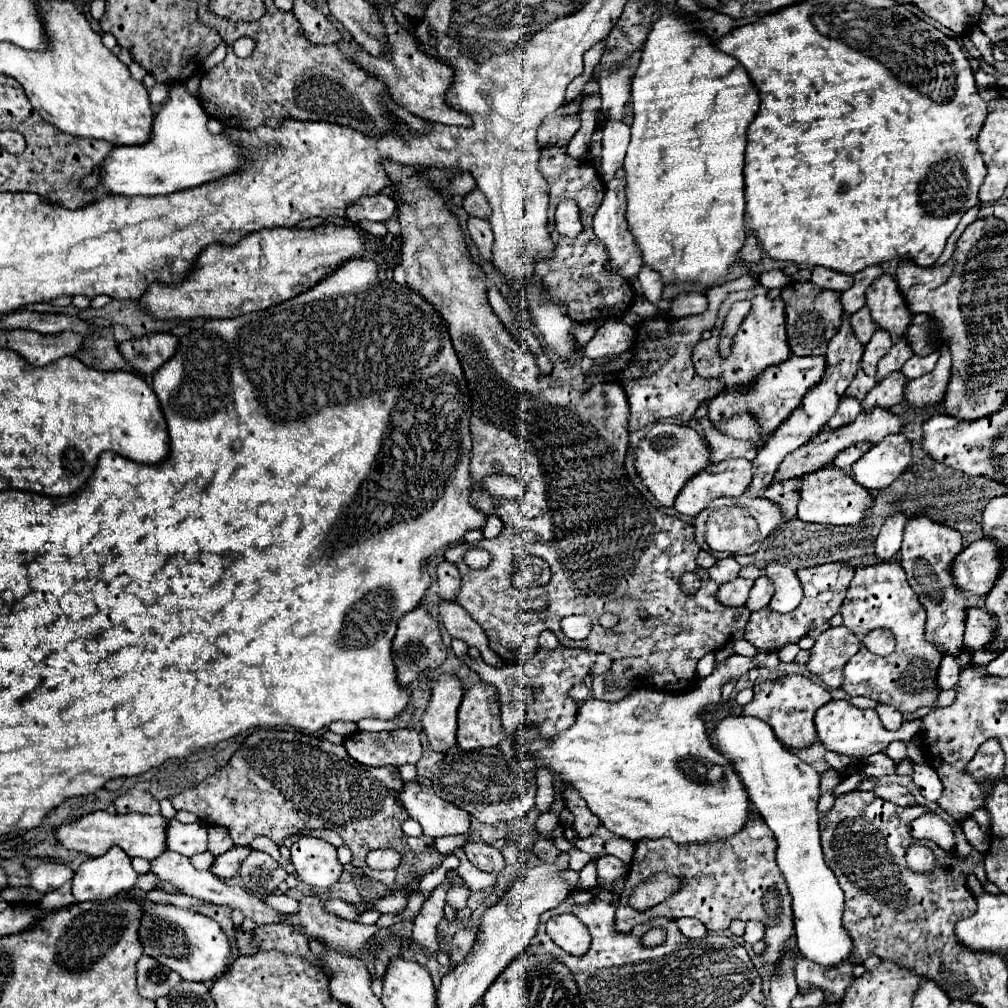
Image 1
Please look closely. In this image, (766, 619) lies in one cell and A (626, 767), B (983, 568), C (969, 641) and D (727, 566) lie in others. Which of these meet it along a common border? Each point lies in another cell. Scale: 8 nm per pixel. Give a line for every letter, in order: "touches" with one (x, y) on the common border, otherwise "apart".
A: touches (768, 651)
B: apart
C: apart
D: apart

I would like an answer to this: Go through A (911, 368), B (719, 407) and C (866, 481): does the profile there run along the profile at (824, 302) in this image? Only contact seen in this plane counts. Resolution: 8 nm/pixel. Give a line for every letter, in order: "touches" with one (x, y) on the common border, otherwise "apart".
A: apart
B: touches (808, 355)
C: apart

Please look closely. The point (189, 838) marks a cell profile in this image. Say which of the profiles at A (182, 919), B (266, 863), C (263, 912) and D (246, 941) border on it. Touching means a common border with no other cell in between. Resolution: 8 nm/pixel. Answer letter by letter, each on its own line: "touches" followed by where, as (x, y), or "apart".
A: apart
B: apart
C: touches (178, 852)
D: apart

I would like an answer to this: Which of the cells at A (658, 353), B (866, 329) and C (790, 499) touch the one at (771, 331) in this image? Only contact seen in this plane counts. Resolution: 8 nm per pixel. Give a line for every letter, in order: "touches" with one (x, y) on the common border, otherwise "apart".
A: touches (700, 374)
B: apart
C: apart

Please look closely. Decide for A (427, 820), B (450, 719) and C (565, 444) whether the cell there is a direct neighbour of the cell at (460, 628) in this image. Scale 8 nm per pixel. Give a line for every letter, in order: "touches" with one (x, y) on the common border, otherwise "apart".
A: apart
B: apart
C: touches (482, 629)

